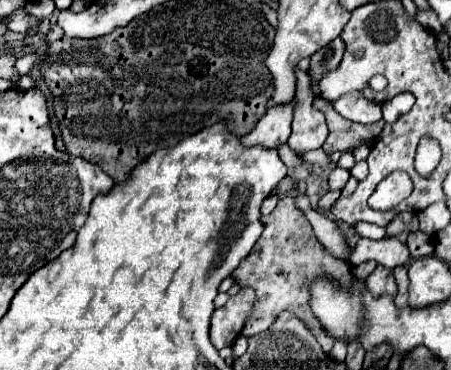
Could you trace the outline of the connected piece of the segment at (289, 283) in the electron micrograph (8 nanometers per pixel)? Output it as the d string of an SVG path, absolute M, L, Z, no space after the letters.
M285 196L277 202L273 214L261 216L263 222L263 234L257 240L251 254L233 270L233 280L239 286L251 286L257 294L255 306L243 326L243 336L255 336L259 332L265 332L273 320L283 312L293 312L301 322L307 324L307 328L313 332L325 354L333 348L333 338L323 330L323 326L317 324L317 320L311 316L309 310L309 284L317 274L329 274L331 278L339 280L343 288L351 282L349 264L343 260L335 260L325 246L315 238L313 228L309 226L303 212L293 204L291 196Z

